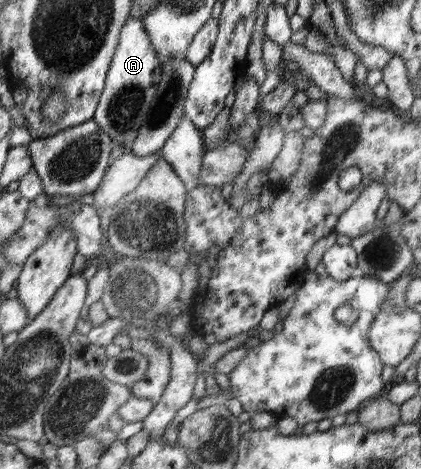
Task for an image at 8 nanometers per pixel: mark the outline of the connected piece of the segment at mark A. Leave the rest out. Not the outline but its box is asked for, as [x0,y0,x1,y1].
[93,18,161,151]

